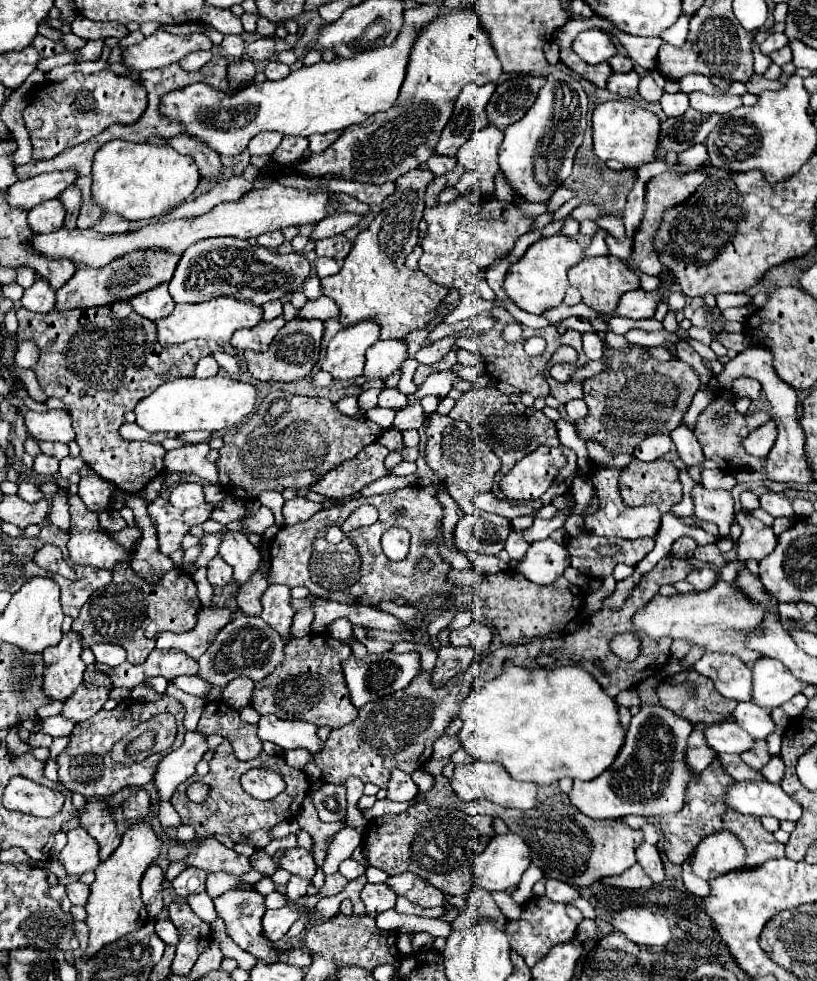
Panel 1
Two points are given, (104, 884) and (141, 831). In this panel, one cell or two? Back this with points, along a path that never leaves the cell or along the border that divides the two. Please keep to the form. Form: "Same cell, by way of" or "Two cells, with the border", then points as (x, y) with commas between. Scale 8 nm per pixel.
Same cell, by way of (126, 858)

